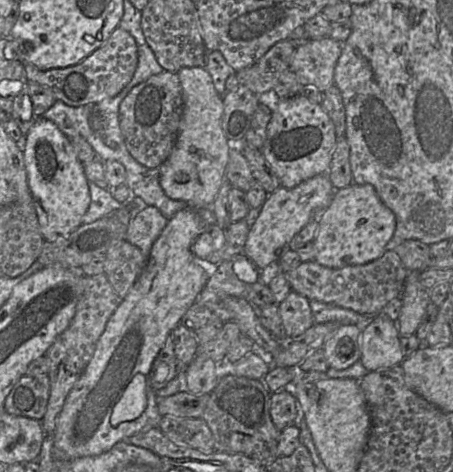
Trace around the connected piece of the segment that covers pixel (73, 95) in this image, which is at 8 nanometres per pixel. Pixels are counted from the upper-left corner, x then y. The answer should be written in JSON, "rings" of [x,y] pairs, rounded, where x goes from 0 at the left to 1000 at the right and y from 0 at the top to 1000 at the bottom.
{"rings":[[[258,57],[241,83],[177,133],[108,148],[86,148],[75,138],[51,131],[62,174],[106,184],[121,210],[150,225],[177,227],[212,220],[249,208],[289,172],[305,136],[305,102],[294,76]]]}

